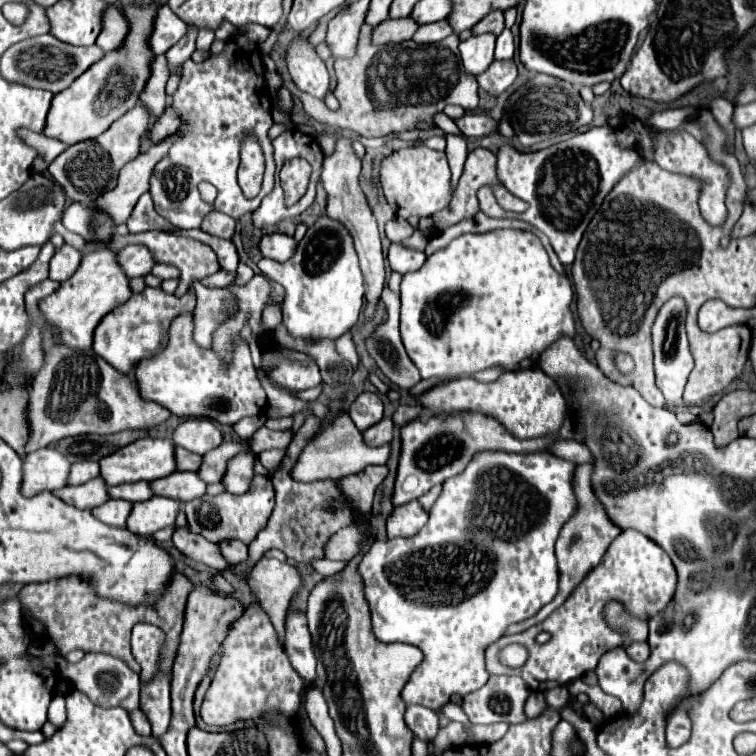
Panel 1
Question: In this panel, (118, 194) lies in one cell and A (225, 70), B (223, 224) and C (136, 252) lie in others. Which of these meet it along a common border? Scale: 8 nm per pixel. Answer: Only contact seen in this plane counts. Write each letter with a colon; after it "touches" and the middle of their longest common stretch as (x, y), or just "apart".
A: touches (160, 160)
B: apart
C: apart

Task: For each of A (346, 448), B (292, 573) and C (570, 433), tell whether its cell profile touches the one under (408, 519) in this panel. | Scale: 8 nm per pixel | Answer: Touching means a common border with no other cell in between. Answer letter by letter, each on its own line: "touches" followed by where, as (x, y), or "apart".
A: apart
B: apart
C: touches (406, 502)

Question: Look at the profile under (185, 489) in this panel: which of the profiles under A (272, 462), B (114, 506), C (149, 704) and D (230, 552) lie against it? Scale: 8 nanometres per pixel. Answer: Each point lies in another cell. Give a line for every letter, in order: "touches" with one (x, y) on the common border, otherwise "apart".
A: apart
B: apart
C: apart
D: apart

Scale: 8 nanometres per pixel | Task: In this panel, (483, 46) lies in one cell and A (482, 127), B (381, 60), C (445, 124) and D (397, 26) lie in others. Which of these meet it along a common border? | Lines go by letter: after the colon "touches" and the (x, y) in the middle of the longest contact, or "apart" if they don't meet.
A: apart
B: touches (462, 63)
C: apart
D: apart

